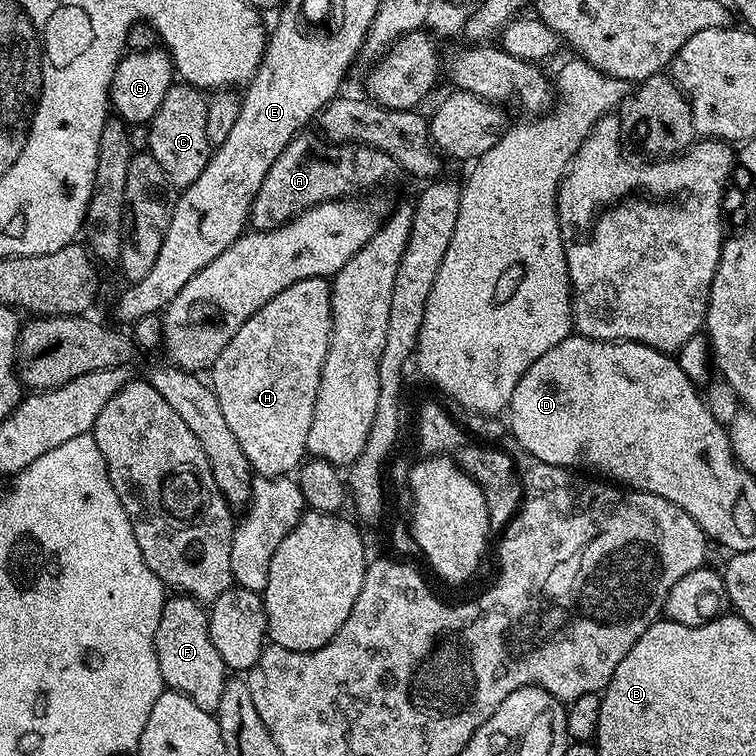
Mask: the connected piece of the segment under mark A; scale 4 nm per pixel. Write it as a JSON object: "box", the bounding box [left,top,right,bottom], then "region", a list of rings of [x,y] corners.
{"box":[250,134,398,232],"region":[[[298,134],[291,140],[286,146],[286,150],[282,150],[282,154],[278,154],[274,166],[270,166],[266,178],[262,178],[262,186],[252,203],[252,215],[250,217],[251,227],[255,231],[269,232],[279,228],[282,224],[288,223],[293,216],[304,212],[307,208],[313,208],[314,205],[327,200],[352,198],[357,193],[367,193],[364,192],[367,188],[372,188],[375,184],[390,179],[394,174],[397,175],[398,169],[394,158],[390,158],[390,154],[386,154],[382,150],[371,148],[369,144],[337,144],[329,142],[319,135],[316,135],[317,137],[304,135],[308,134]]]}

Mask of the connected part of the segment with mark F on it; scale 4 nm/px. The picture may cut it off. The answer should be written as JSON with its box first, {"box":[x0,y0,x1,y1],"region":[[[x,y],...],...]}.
{"box":[154,595,230,714],"region":[[[169,595],[162,606],[162,618],[158,618],[154,646],[165,689],[186,694],[190,702],[195,702],[200,709],[215,714],[218,702],[222,702],[222,690],[230,672],[222,662],[222,654],[214,650],[214,642],[210,642],[205,605],[191,596]]]}

